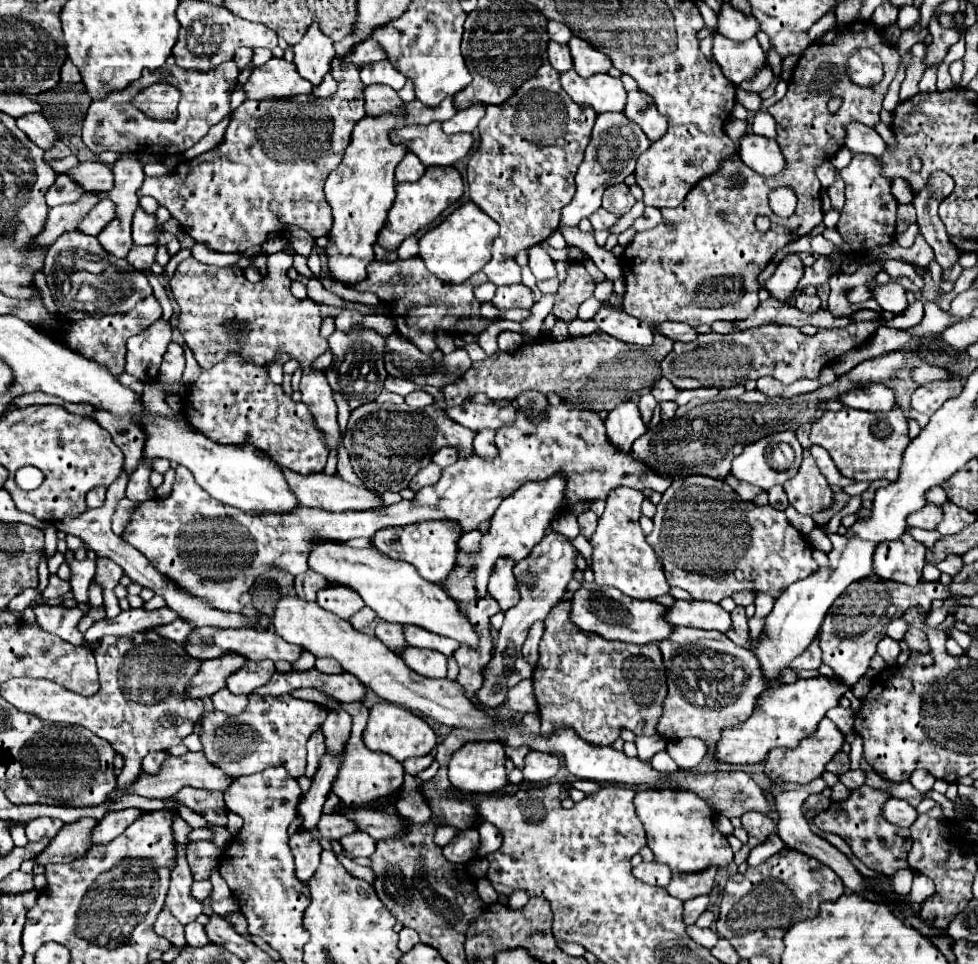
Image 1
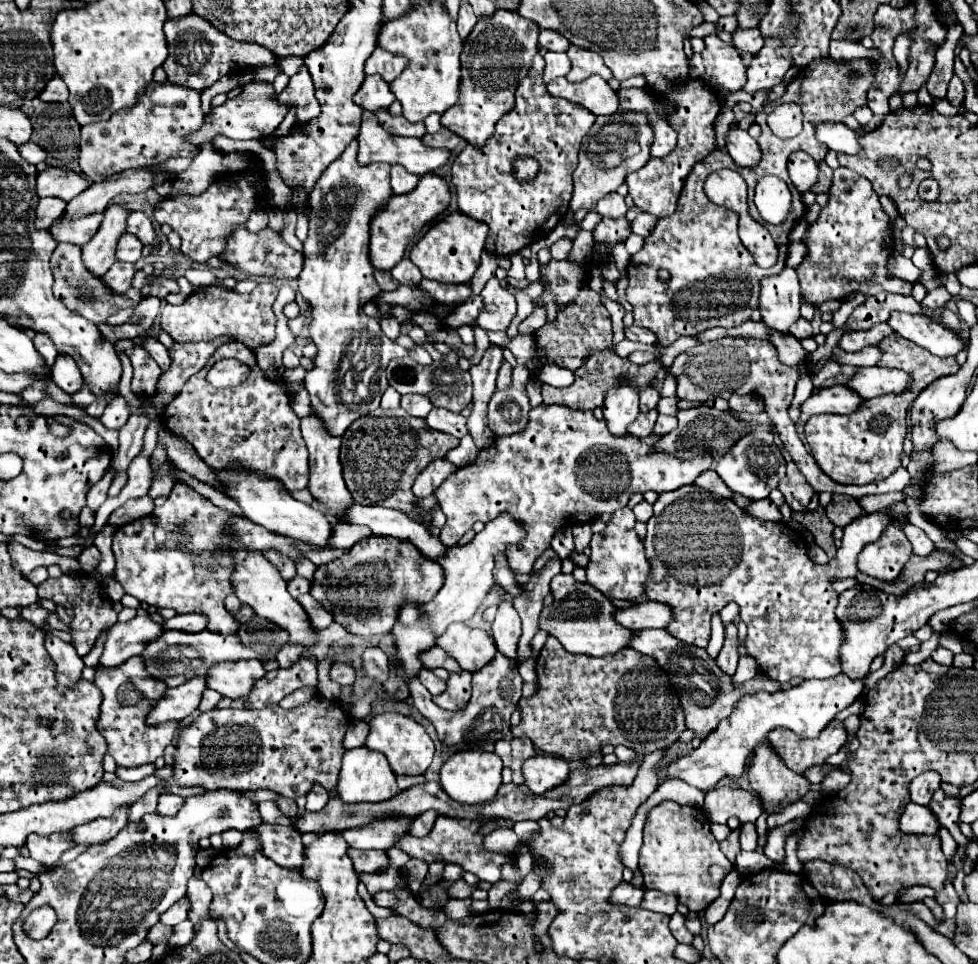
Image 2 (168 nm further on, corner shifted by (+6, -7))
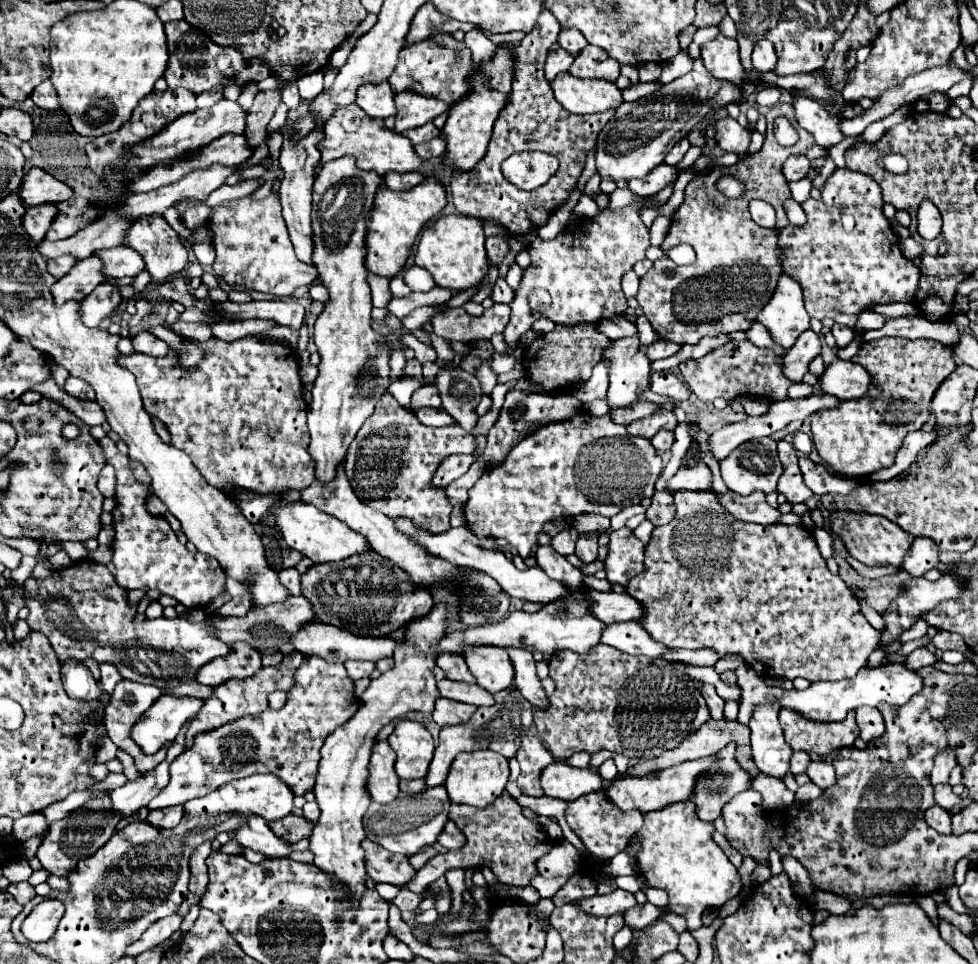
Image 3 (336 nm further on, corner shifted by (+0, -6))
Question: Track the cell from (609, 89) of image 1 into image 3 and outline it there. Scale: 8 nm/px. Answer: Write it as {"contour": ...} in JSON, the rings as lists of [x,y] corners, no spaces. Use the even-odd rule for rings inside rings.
{"contour":[[[563,73],[551,81],[551,89],[563,109],[577,115],[617,109],[623,103],[619,87],[605,79],[579,79]]]}

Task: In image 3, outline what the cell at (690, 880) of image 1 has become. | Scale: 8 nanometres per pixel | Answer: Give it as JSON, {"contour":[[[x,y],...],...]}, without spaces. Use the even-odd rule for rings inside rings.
{"contour":[[[645,903],[645,905],[635,905],[631,907],[631,911],[625,911],[623,917],[625,917],[625,925],[629,929],[635,929],[635,931],[641,931],[643,927],[649,927],[659,915],[663,915],[667,909],[659,909],[651,903]]]}

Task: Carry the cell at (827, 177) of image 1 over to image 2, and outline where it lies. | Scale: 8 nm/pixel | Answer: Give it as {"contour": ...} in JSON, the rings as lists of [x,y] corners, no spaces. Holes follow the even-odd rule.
{"contour":[[[795,152],[789,156],[789,176],[799,192],[807,192],[817,184],[819,162],[805,152]]]}

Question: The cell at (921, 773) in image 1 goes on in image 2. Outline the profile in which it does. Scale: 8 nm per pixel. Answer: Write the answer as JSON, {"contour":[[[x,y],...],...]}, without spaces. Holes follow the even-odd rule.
{"contour":[[[925,772],[925,774],[919,774],[917,778],[911,780],[909,784],[909,790],[911,790],[911,800],[915,804],[929,804],[933,792],[939,788],[941,784],[941,776],[937,772]]]}

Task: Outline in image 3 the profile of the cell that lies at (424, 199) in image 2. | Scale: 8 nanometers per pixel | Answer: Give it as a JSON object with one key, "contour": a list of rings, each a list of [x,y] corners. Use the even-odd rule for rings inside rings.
{"contour":[[[425,179],[419,183],[419,187],[413,187],[411,191],[393,193],[387,187],[381,187],[375,193],[375,203],[371,211],[371,219],[367,223],[367,255],[365,255],[365,267],[381,277],[395,277],[403,271],[407,257],[411,253],[411,247],[423,229],[427,221],[431,221],[435,215],[441,213],[445,207],[445,189],[435,179]]]}

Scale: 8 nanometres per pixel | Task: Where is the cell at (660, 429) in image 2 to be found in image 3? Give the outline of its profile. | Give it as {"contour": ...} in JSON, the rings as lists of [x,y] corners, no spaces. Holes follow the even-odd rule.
{"contour":[[[659,431],[653,439],[651,439],[653,447],[657,453],[663,453],[663,451],[669,451],[671,445],[673,445],[673,433],[671,431]]]}

